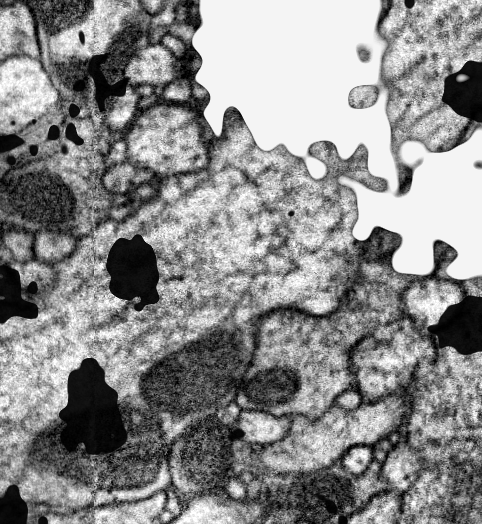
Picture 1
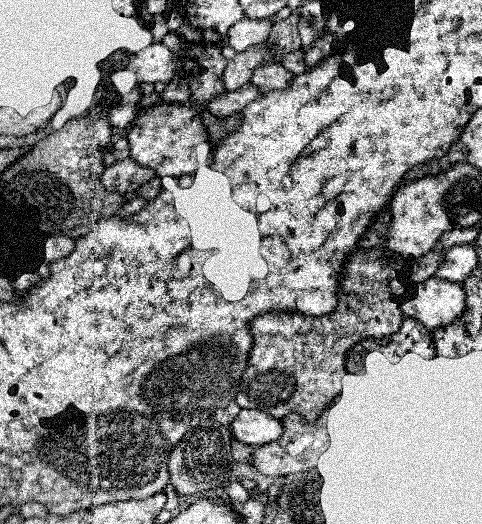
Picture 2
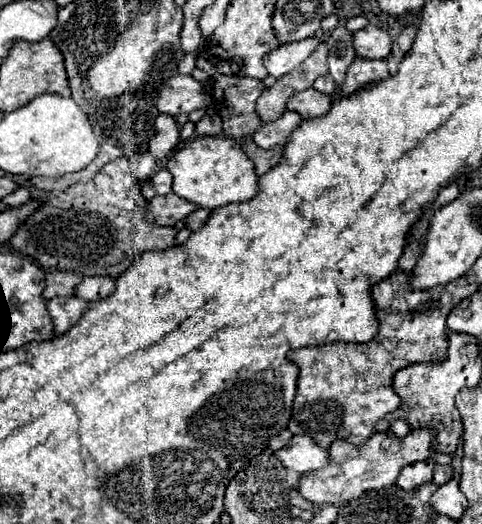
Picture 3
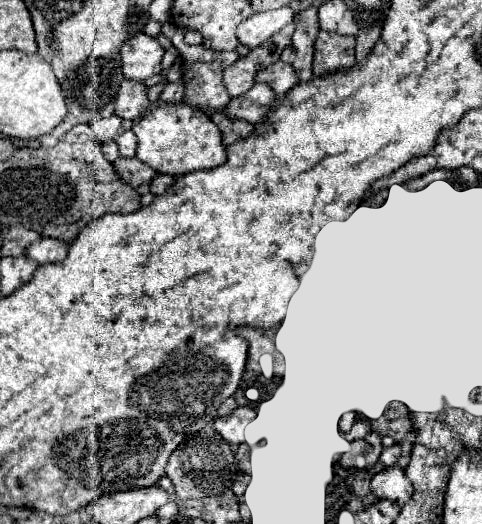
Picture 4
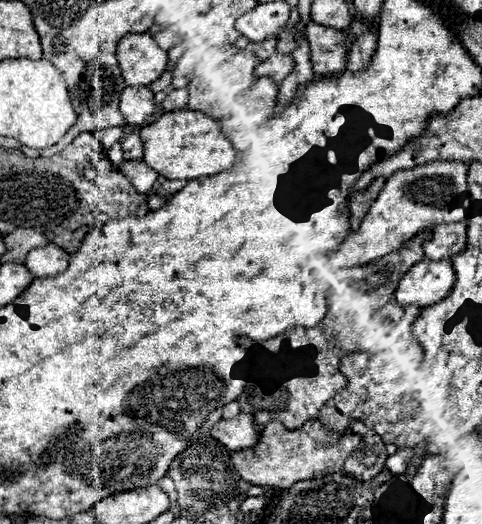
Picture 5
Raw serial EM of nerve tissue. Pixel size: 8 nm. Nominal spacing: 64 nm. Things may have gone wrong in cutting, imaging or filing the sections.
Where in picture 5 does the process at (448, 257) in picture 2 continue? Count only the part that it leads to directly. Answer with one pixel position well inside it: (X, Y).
(448, 242)

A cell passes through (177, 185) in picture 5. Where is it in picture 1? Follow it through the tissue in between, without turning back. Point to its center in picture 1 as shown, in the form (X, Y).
(143, 192)

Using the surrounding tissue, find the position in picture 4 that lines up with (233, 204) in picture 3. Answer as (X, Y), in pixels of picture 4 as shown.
(193, 173)

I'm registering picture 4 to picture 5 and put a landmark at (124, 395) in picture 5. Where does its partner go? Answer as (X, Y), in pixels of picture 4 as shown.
(120, 389)

